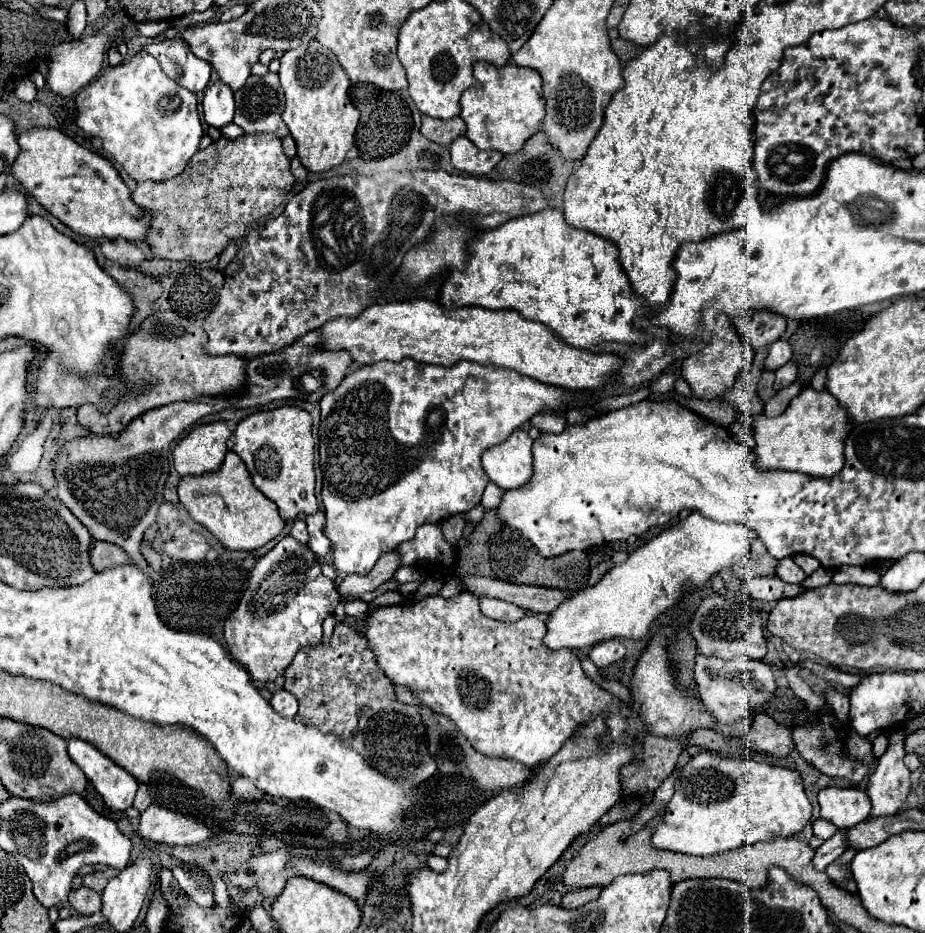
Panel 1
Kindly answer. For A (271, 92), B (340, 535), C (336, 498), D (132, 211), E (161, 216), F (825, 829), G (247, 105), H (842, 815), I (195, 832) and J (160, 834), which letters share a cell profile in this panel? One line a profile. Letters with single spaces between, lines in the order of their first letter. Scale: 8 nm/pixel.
A G
B C
D
E
F
H
I J

